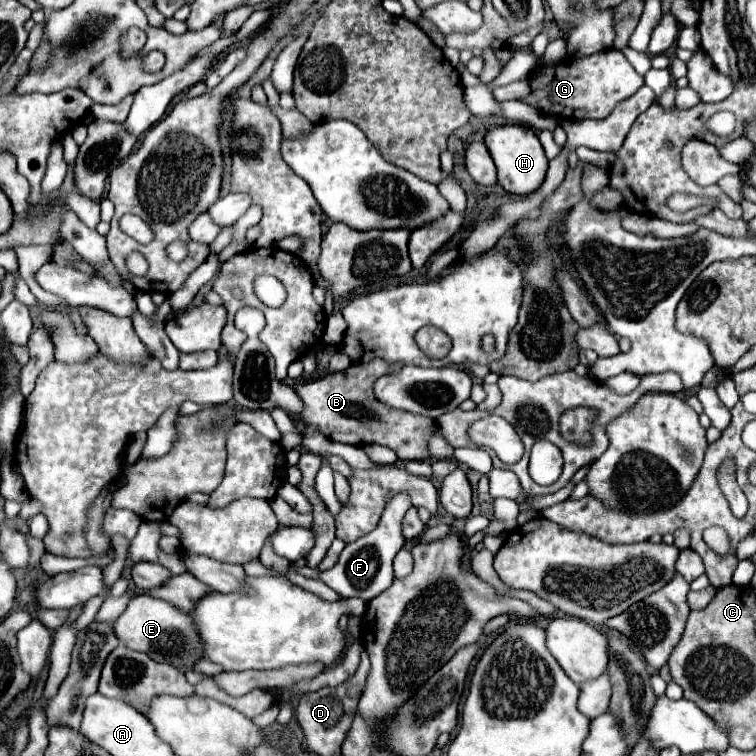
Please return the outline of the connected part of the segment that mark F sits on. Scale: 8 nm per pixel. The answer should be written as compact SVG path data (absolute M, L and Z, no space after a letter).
M397 494L397 498L391 498L389 504L385 506L385 512L381 516L379 526L373 532L361 536L359 540L347 544L345 550L341 552L341 556L339 556L339 562L331 570L321 572L321 580L329 588L333 588L341 598L353 598L353 596L357 596L357 598L369 602L377 594L385 592L393 584L393 580L395 580L393 558L395 558L395 554L405 544L401 528L403 528L403 516L405 516L405 512L409 508L411 508L409 496Z

